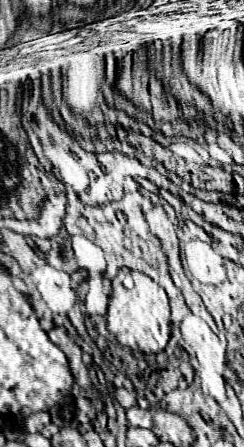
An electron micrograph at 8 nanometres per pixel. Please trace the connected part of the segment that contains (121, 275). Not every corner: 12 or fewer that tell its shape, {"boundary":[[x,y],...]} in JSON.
{"boundary":[[126,267],[113,278],[107,330],[143,354],[171,334],[165,290]]}

